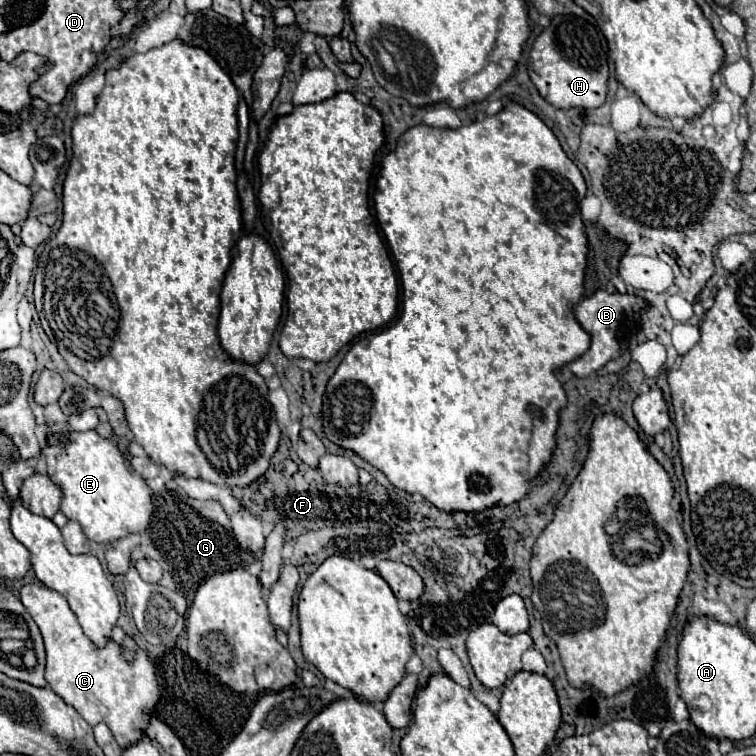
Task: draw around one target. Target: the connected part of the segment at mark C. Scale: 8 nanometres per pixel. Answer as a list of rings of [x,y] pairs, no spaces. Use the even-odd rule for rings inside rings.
[[[23,585],[19,591],[19,601],[43,633],[47,651],[45,679],[49,687],[59,693],[63,701],[75,707],[75,711],[91,727],[105,721],[123,749],[139,741],[145,735],[151,711],[159,701],[155,663],[149,659],[149,655],[129,635],[125,635],[125,641],[121,645],[113,639],[107,639],[105,647],[95,647],[95,643],[83,633],[67,599],[45,585]],[[125,649],[133,651],[133,663],[125,661]]]

